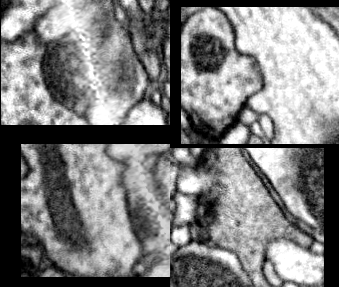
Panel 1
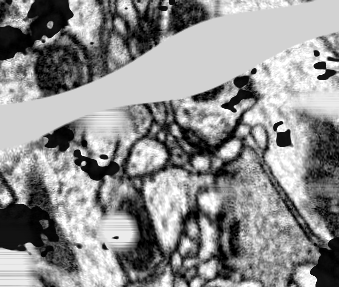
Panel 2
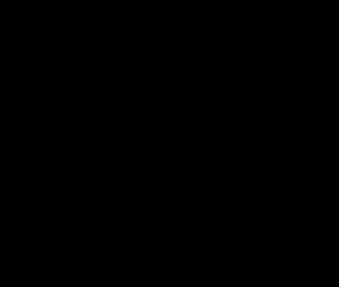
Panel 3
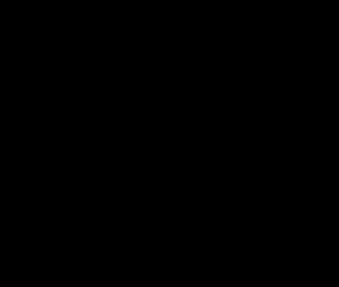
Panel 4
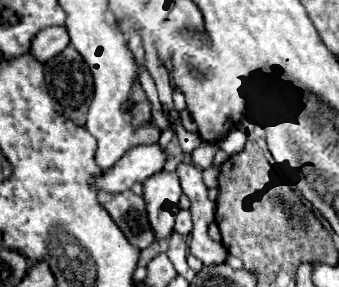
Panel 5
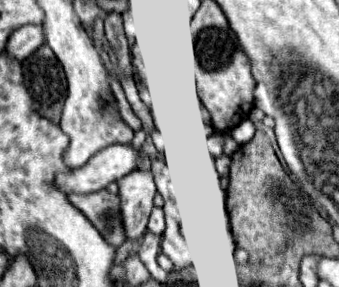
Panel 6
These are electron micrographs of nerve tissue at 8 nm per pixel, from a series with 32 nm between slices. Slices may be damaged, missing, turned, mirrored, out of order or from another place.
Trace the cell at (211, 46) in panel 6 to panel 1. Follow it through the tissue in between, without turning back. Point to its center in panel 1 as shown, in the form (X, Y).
(212, 80)

